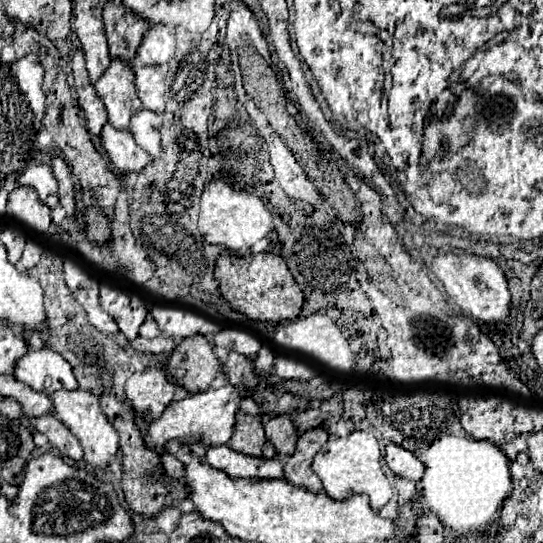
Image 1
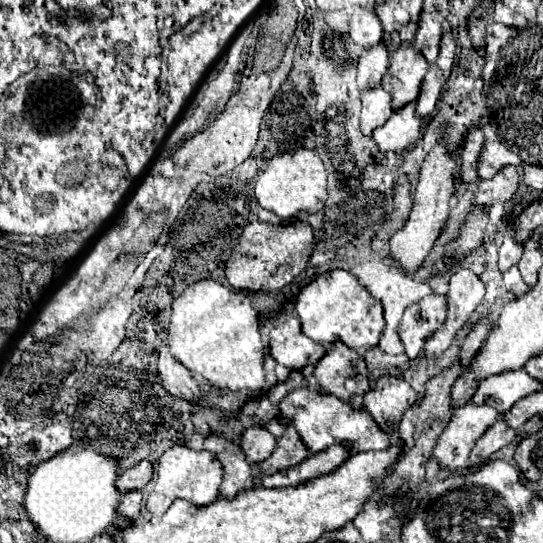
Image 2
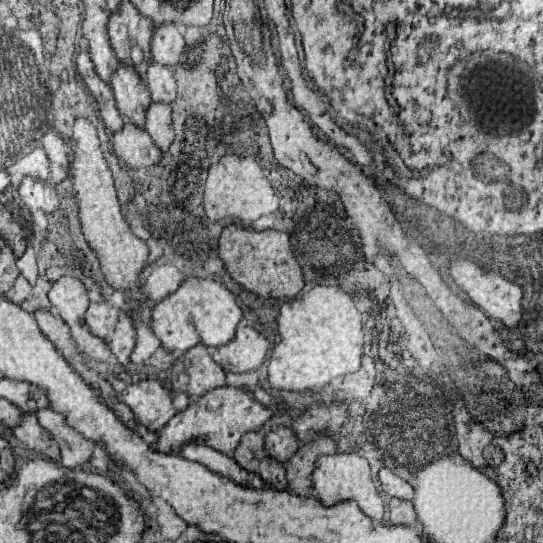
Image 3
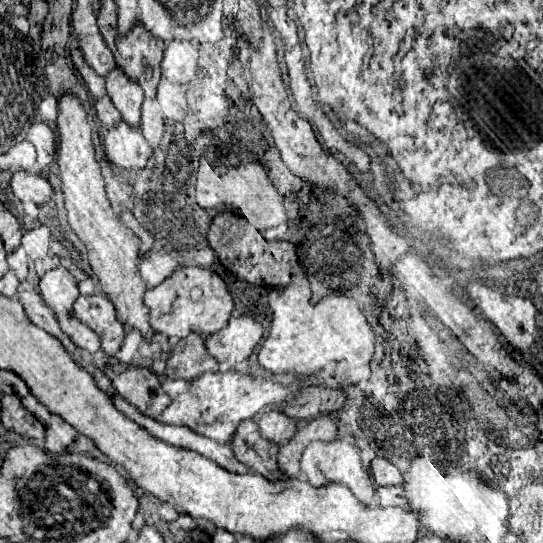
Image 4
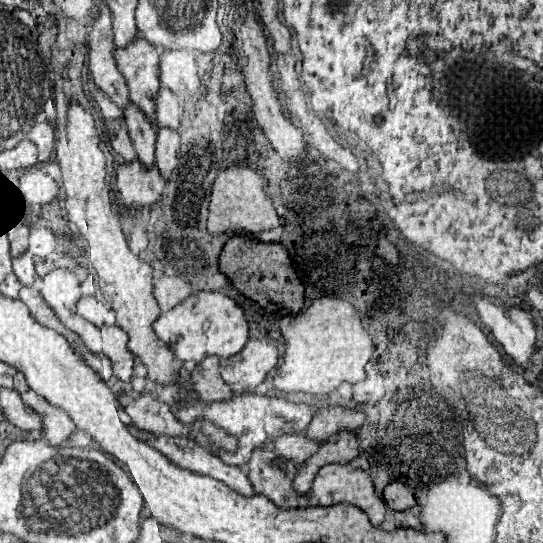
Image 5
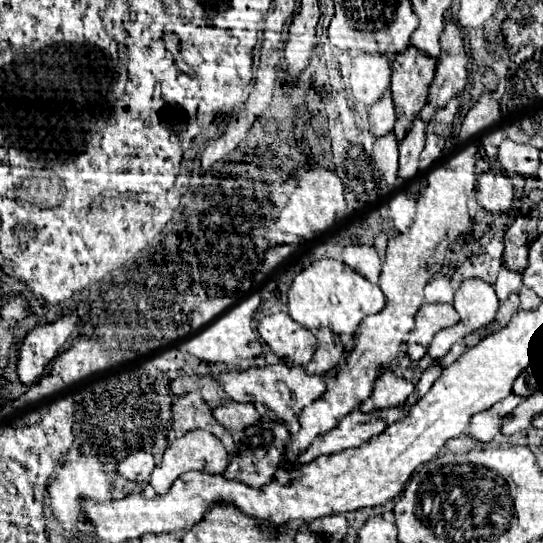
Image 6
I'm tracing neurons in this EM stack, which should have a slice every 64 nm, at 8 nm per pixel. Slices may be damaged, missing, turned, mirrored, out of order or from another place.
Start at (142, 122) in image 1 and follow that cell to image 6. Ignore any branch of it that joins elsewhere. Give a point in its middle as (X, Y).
(386, 150)

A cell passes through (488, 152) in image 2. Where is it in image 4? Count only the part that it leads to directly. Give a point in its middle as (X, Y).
(22, 156)

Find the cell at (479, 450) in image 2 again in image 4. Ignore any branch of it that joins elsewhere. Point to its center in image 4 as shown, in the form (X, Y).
(16, 421)

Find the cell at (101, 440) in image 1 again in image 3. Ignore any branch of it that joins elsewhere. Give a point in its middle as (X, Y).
(75, 450)

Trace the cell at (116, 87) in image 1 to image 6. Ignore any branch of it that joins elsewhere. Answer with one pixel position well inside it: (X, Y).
(413, 143)

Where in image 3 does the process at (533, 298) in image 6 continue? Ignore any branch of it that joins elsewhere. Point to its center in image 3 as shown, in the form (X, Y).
(20, 290)

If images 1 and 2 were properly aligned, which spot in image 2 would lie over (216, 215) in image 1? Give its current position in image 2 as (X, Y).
(308, 184)

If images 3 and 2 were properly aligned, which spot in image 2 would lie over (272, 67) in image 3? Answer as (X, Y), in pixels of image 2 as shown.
(258, 58)

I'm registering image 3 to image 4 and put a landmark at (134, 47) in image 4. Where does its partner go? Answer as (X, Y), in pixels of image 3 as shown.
(125, 36)

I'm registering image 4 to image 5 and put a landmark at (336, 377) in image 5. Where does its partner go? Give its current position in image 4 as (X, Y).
(323, 352)

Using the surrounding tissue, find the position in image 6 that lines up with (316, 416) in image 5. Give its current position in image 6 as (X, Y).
(222, 388)

